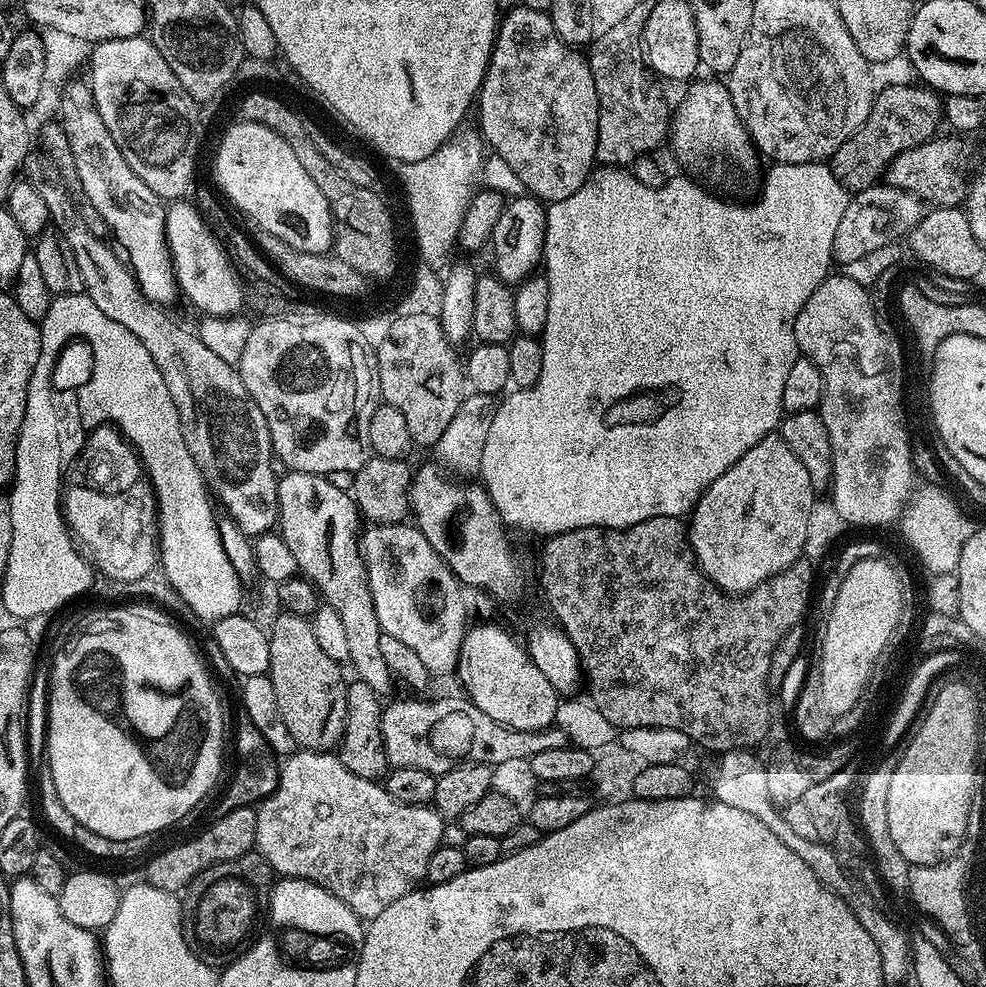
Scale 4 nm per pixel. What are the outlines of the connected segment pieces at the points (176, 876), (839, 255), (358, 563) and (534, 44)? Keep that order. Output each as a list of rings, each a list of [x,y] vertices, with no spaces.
[[[256,808],[230,810],[230,814],[213,819],[213,824],[201,836],[184,840],[165,852],[160,852],[148,864],[147,883],[167,892],[183,893],[183,888],[193,883],[197,876],[216,864],[229,864],[231,860],[243,860],[256,846]]]
[[[877,182],[872,187],[855,193],[848,201],[846,214],[842,214],[842,226],[838,226],[834,253],[835,263],[843,266],[862,258],[862,254],[866,254],[870,250],[882,250],[882,246],[897,243],[901,239],[899,236],[907,237],[914,231],[925,213],[925,201],[921,200],[919,196],[914,195],[913,192],[903,192],[900,188],[891,188],[886,182]]]
[[[285,471],[276,482],[276,514],[278,517],[278,531],[280,537],[290,546],[290,554],[294,554],[298,562],[300,572],[326,599],[327,607],[338,610],[342,618],[342,626],[345,627],[346,638],[349,644],[348,660],[352,664],[356,673],[355,677],[360,679],[379,696],[394,686],[389,667],[383,661],[380,638],[382,631],[375,616],[375,610],[371,601],[367,586],[367,572],[364,569],[363,558],[360,554],[360,542],[358,539],[358,529],[362,524],[362,517],[356,510],[356,503],[352,500],[347,491],[344,492],[327,476],[310,474],[309,472]]]
[[[513,6],[503,13],[499,21],[496,42],[492,45],[492,57],[480,87],[478,131],[483,143],[495,155],[504,159],[506,166],[510,166],[514,174],[518,174],[521,185],[533,197],[544,202],[570,198],[574,190],[587,182],[596,164],[600,109],[598,94],[587,59],[579,54],[579,51],[565,45],[555,33],[554,23],[548,12]]]

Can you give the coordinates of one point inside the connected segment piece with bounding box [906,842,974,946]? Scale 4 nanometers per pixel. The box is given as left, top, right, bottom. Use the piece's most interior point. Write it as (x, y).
(938, 889)

